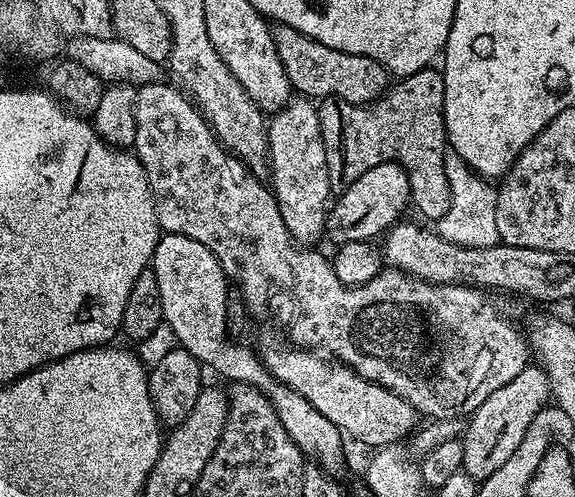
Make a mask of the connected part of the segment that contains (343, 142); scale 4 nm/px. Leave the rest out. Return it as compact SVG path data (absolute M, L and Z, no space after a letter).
M430 66L410 76L402 76L371 104L349 104L325 98L317 113L327 150L330 193L340 192L355 182L371 166L400 164L409 175L409 190L415 208L430 222L451 210L451 186L447 182L447 137L445 135L445 78Z

